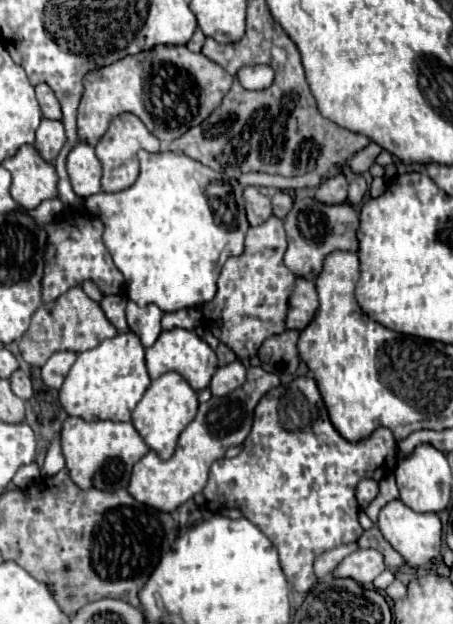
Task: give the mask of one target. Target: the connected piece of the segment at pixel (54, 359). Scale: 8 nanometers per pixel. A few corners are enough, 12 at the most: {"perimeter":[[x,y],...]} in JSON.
{"perimeter":[[56,352],[42,366],[48,388],[60,388],[76,360],[74,352]]}

